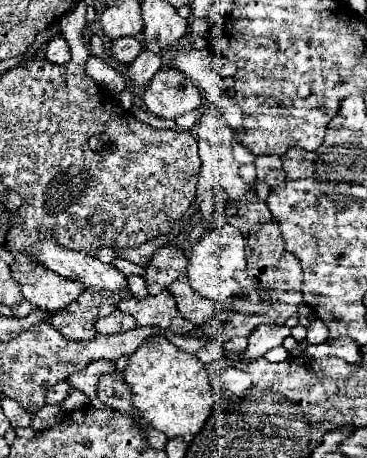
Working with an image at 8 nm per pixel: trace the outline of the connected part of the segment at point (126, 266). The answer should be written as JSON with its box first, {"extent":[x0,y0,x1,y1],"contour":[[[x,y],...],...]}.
{"extent":[114,257,146,277],"contour":[[[120,257],[114,261],[114,267],[116,267],[118,271],[122,271],[126,277],[130,277],[130,275],[140,275],[140,277],[144,277],[144,275],[146,275],[146,269],[144,269],[144,267],[132,265],[130,261],[124,261],[124,259],[120,259]]]}

